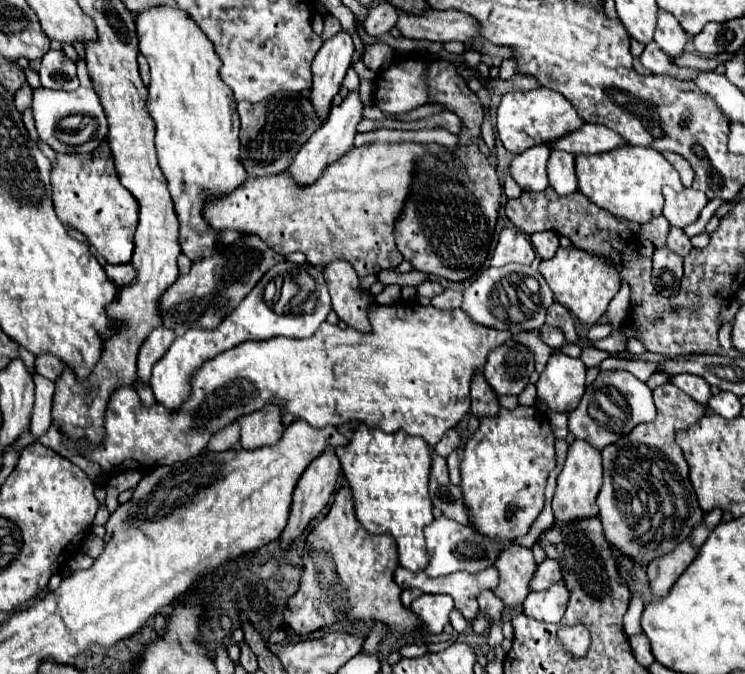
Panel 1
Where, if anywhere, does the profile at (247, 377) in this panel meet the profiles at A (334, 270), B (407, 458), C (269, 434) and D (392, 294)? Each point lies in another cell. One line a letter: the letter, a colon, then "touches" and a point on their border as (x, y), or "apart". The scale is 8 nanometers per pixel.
A: touches (369, 322)
B: touches (396, 431)
C: touches (261, 409)
D: touches (387, 305)

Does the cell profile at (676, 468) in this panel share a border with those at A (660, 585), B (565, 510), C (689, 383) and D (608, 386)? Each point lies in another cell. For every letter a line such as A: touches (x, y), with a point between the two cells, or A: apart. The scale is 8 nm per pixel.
A: touches (667, 553)
B: touches (602, 483)
C: touches (686, 393)
D: touches (636, 425)

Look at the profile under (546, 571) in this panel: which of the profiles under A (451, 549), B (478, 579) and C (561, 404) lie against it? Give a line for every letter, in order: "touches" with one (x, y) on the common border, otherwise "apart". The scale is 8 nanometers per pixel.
A: apart
B: apart
C: apart

